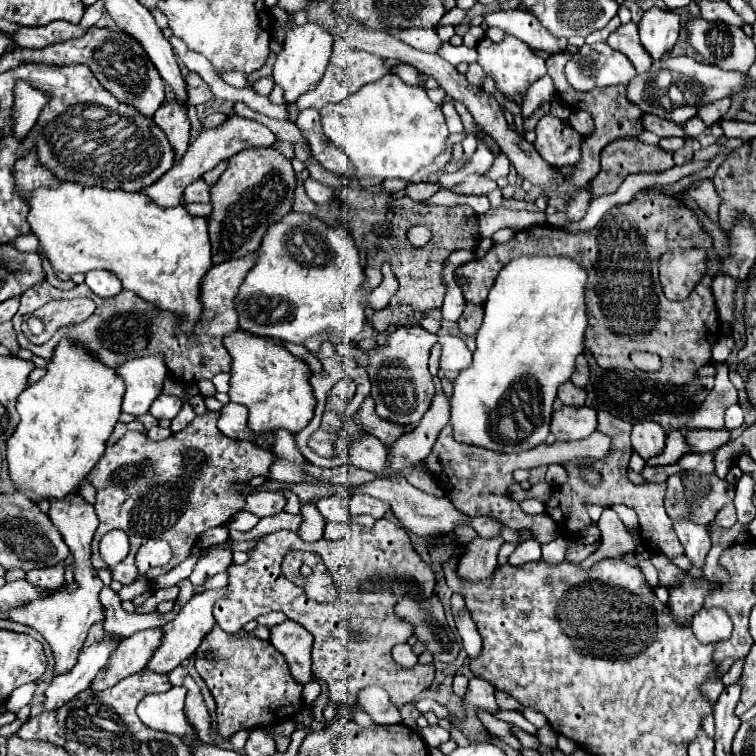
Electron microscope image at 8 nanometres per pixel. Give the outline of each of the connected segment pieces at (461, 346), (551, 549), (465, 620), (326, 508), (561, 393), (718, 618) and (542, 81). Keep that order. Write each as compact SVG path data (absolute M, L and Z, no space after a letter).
M438 335L438 343L442 345L442 357L440 357L440 373L452 375L460 373L472 363L472 351L466 347L466 343L458 335Z
M560 535L560 537L556 537L552 543L542 545L542 559L544 559L544 561L558 561L558 563L564 561L568 543L570 543L570 539L564 537L564 535Z
M466 607L454 617L454 621L456 621L456 629L458 629L460 637L462 637L462 643L464 643L464 649L468 653L468 657L474 659L480 653L480 649L482 649L482 639L478 635L476 623L472 621L472 617L470 617Z
M332 495L328 499L320 499L316 503L316 507L326 521L332 521L332 523L348 523L350 521L348 501L342 495Z
M566 381L560 389L558 389L558 399L564 403L564 405L584 405L584 399L586 399L586 393L584 389L576 387L572 381Z
M700 609L691 622L692 631L704 645L726 641L732 633L732 621L724 609Z
M545 75L534 81L530 87L528 87L528 93L524 93L524 101L522 101L522 115L524 119L532 115L532 111L544 103L544 101L554 101L558 98L554 83L552 79Z

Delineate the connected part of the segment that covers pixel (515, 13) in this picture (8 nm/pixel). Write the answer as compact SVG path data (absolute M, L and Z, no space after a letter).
M513 9L493 12L492 15L486 17L486 23L490 27L500 27L508 35L514 35L514 37L526 41L532 49L542 49L548 53L562 53L568 49L566 39L552 37L540 25L540 21L536 21L536 17L532 17L532 13L528 13L528 11Z

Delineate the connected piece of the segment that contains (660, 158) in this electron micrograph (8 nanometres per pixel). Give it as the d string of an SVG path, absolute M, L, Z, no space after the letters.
M638 139L612 141L612 145L602 149L602 169L594 177L590 193L592 197L610 195L630 173L652 173L670 169L672 165L672 153L660 147L646 147Z

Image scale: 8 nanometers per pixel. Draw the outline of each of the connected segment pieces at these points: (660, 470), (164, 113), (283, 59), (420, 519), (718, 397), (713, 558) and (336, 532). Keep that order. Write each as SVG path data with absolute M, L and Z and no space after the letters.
M646 465L642 469L642 477L646 481L658 481L658 483L662 483L662 481L666 481L670 475L674 475L678 471L680 471L680 467L676 467L676 465L668 465L668 467L660 467L660 465L652 467L652 465Z
M176 101L164 103L154 115L154 123L160 125L168 141L172 141L172 149L176 151L176 161L180 161L180 157L184 157L188 149L188 139L190 139L190 123L186 117L186 107L178 107Z
M278 5L270 7L272 15L274 15L274 29L282 29L284 35L286 35L286 41L284 41L284 49L282 53L276 57L276 63L272 67L272 77L274 77L274 83L282 87L284 91L284 103L286 107L290 103L294 103L302 93L314 89L320 81L320 77L324 75L324 69L328 65L328 59L330 59L330 53L332 53L332 35L322 29L320 25L316 23L306 23L306 25L290 25L286 29L286 11Z
M396 475L396 477L380 477L376 481L370 481L370 483L364 483L364 485L358 485L358 491L360 493L368 493L368 495L374 495L382 501L386 501L396 519L402 523L402 527L422 539L436 539L440 535L448 535L454 531L456 525L460 523L466 523L470 527L474 527L474 531L480 535L480 537L492 537L492 535L500 535L500 527L502 523L496 521L496 519L490 519L490 517L466 517L462 515L460 511L454 509L454 505L448 501L448 497L434 497L434 495L428 495L416 487L412 487L404 475Z
M710 359L710 365L716 369L716 387L710 391L700 411L688 421L686 429L724 429L724 413L728 405L738 403L738 391L728 379L728 365L718 363L716 359Z
M713 545L709 551L703 567L703 578L710 582L727 583L730 575L726 569L719 564L719 557L724 548L720 545Z
M326 525L324 539L340 539L350 533L350 525Z

